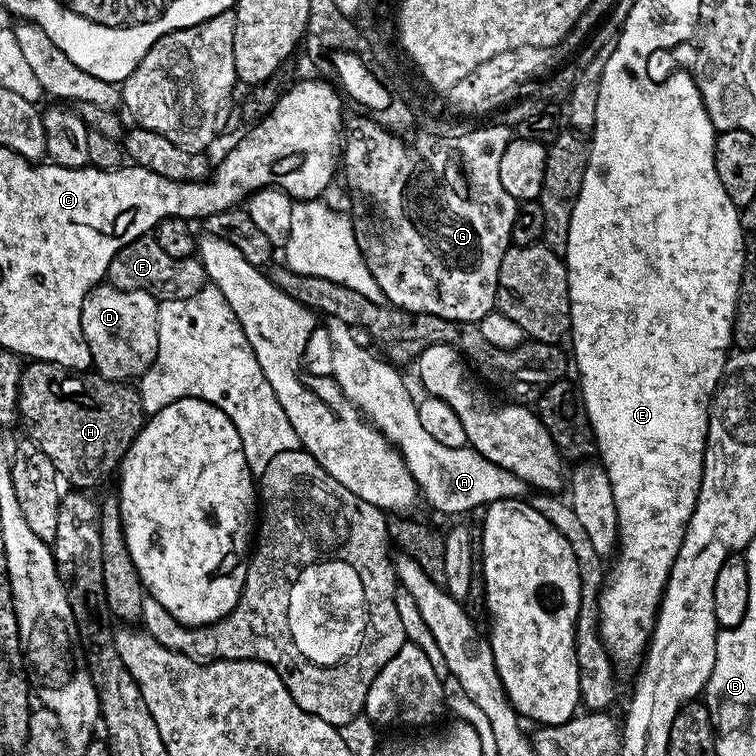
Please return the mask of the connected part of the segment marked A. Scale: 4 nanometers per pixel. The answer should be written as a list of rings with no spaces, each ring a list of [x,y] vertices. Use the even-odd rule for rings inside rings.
[[[334,319],[327,323],[328,340],[332,343],[332,379],[360,415],[400,451],[400,457],[406,462],[425,501],[428,499],[440,512],[472,512],[495,500],[515,500],[525,495],[526,485],[522,478],[490,462],[471,446],[455,448],[442,446],[442,442],[436,441],[418,419],[420,405],[417,397],[412,397],[407,382],[400,377],[401,369],[375,351],[372,353],[363,348],[356,341],[357,333],[349,325]]]

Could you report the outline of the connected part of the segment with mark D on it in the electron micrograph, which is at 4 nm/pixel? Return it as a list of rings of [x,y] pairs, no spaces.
[[[101,282],[88,293],[82,306],[82,334],[90,346],[92,368],[108,380],[135,381],[158,354],[157,297],[142,290],[122,290]]]

